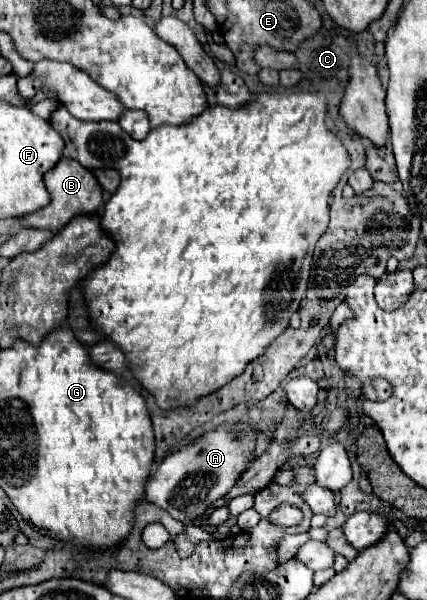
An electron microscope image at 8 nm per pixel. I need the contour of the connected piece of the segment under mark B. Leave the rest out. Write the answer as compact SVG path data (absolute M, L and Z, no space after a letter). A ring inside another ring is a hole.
M62 158L50 172L46 172L44 182L46 182L46 188L48 188L48 192L52 196L52 202L48 206L44 206L42 210L20 218L20 222L24 226L30 226L30 228L46 228L46 230L58 232L60 228L64 228L78 214L86 214L86 216L98 214L100 212L100 206L104 204L104 190L98 184L94 172L88 170L88 168L84 168L82 164L78 164L76 160Z

